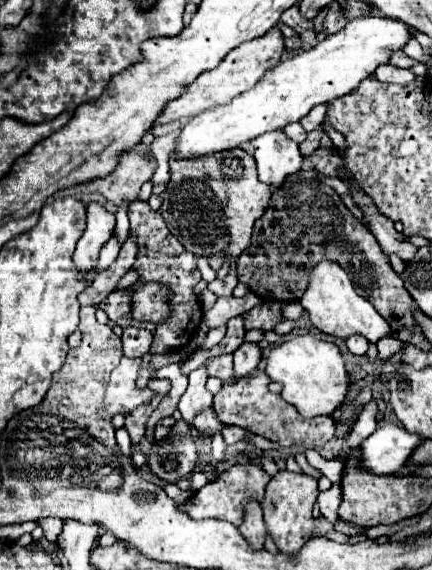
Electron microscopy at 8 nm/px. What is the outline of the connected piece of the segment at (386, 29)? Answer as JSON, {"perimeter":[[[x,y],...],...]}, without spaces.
{"perimeter":[[[363,16],[349,20],[343,30],[327,36],[317,46],[281,60],[277,66],[267,70],[251,90],[235,96],[233,102],[193,116],[177,136],[173,150],[175,158],[195,160],[231,150],[243,142],[251,142],[263,132],[283,130],[287,124],[299,122],[313,106],[353,92],[361,80],[371,76],[377,66],[387,64],[391,54],[403,50],[411,38],[411,26],[399,18]]]}

